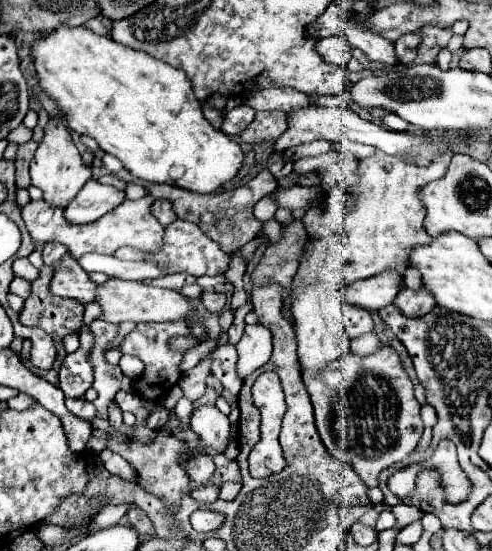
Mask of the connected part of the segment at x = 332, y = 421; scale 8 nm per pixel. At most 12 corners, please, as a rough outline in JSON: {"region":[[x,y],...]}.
{"region":[[390,345],[302,373],[328,453],[368,487],[424,431]]}

